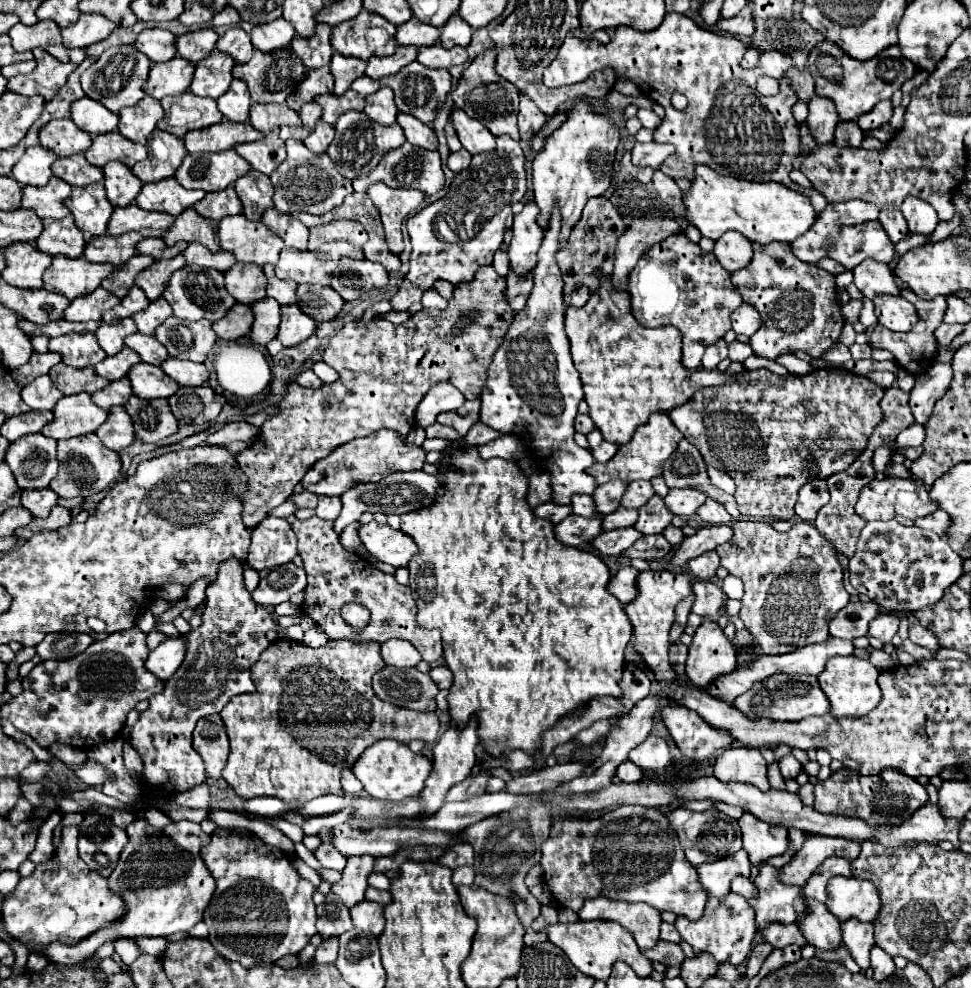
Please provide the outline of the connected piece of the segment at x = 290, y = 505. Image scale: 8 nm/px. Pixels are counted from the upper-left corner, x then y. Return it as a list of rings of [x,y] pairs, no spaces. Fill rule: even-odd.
[[[287,499],[285,503],[281,503],[279,507],[275,507],[275,509],[271,509],[269,511],[269,515],[275,515],[275,517],[289,517],[289,515],[295,515],[299,511],[299,507],[291,501],[291,499]]]

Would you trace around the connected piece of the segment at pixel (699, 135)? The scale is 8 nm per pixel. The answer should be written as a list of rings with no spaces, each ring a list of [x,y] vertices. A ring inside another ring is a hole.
[[[667,13],[663,23],[647,33],[621,25],[607,45],[597,39],[583,41],[567,33],[557,57],[543,73],[543,83],[547,87],[573,85],[585,81],[599,69],[611,67],[617,77],[633,81],[645,97],[665,107],[667,115],[655,129],[655,141],[673,143],[677,149],[675,155],[659,167],[665,175],[693,181],[695,165],[703,163],[721,175],[751,181],[777,181],[791,189],[805,191],[789,177],[793,159],[799,155],[801,147],[799,125],[791,113],[797,95],[783,81],[785,69],[789,69],[793,61],[787,53],[763,51],[755,69],[743,69],[739,63],[749,49],[751,45],[735,35],[719,35],[699,27],[687,15]],[[761,75],[775,77],[781,83],[779,95],[763,97],[757,93],[755,81]],[[673,93],[683,93],[689,99],[687,109],[679,111],[671,105]]]

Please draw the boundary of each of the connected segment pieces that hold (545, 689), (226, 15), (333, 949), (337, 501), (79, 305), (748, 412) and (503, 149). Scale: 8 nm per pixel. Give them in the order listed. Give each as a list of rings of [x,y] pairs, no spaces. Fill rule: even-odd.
[[[451,445],[441,451],[443,459],[439,461],[439,479],[443,485],[439,487],[439,493],[433,501],[433,505],[427,509],[417,509],[415,513],[401,515],[401,531],[411,535],[419,547],[419,553],[411,559],[411,565],[407,565],[411,573],[411,591],[419,607],[419,625],[423,627],[437,627],[443,637],[443,657],[445,665],[453,673],[453,685],[449,689],[449,715],[455,725],[465,725],[469,721],[469,715],[477,715],[479,721],[479,739],[487,753],[493,757],[501,757],[509,749],[523,749],[525,753],[533,755],[539,747],[539,735],[553,727],[559,717],[573,711],[575,707],[585,705],[593,697],[613,695],[619,697],[619,679],[625,665],[625,647],[633,635],[633,625],[623,611],[623,605],[607,591],[607,585],[611,581],[609,567],[591,551],[583,551],[577,547],[563,545],[557,541],[553,533],[553,525],[547,519],[535,517],[533,509],[527,503],[527,489],[529,489],[529,477],[519,469],[515,459],[481,459],[477,447],[465,447],[465,445]]]
[[[227,5],[221,13],[217,13],[213,17],[213,27],[219,27],[219,25],[239,25],[241,23],[241,17],[239,17],[239,11],[233,9],[231,5]]]
[[[337,937],[323,939],[323,943],[315,951],[315,961],[317,963],[333,963],[337,959]]]
[[[319,497],[319,505],[317,505],[317,517],[321,519],[337,519],[339,513],[343,509],[341,497]]]
[[[99,287],[91,295],[73,299],[71,305],[65,309],[65,319],[67,321],[101,321],[103,311],[113,309],[117,303],[119,303],[119,297]]]
[[[767,369],[739,373],[733,383],[721,387],[703,387],[691,401],[671,409],[669,417],[683,437],[703,455],[705,463],[727,471],[735,485],[735,501],[741,515],[755,519],[791,519],[795,515],[797,491],[811,479],[827,479],[847,469],[853,459],[867,447],[873,427],[883,419],[879,401],[883,389],[867,377],[845,369],[817,369],[805,377],[779,377]]]
[[[497,137],[495,151],[475,155],[471,167],[455,177],[443,199],[407,219],[413,251],[409,273],[403,277],[401,287],[391,299],[393,311],[409,309],[437,279],[457,285],[461,281],[471,281],[481,265],[493,263],[493,255],[503,243],[503,231],[513,223],[511,201],[515,195],[511,193],[521,193],[519,199],[523,199],[523,193],[527,191],[523,161],[525,157],[519,141]]]

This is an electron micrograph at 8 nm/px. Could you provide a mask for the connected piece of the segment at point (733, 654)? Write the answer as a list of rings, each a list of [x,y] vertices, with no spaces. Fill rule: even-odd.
[[[705,619],[689,645],[685,673],[693,685],[705,689],[717,675],[731,673],[737,667],[737,657],[739,647],[715,621]]]

